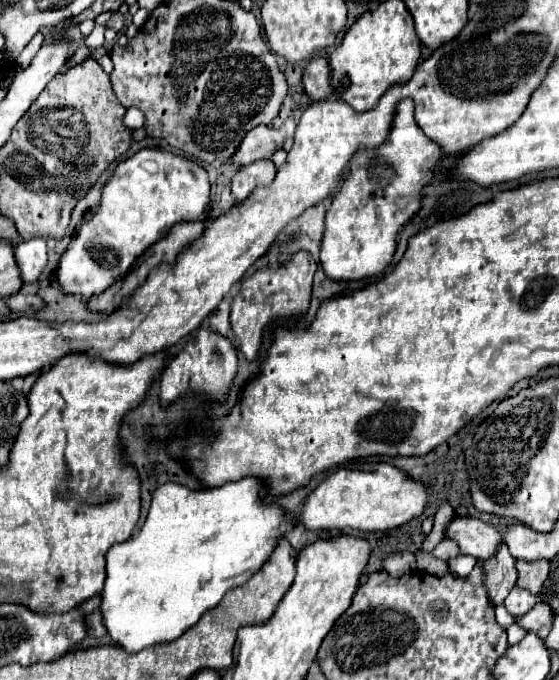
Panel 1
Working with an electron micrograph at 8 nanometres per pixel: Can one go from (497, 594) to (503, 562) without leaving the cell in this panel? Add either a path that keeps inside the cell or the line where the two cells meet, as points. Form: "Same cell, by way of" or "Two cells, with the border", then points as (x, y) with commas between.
Same cell, by way of (492, 587)

